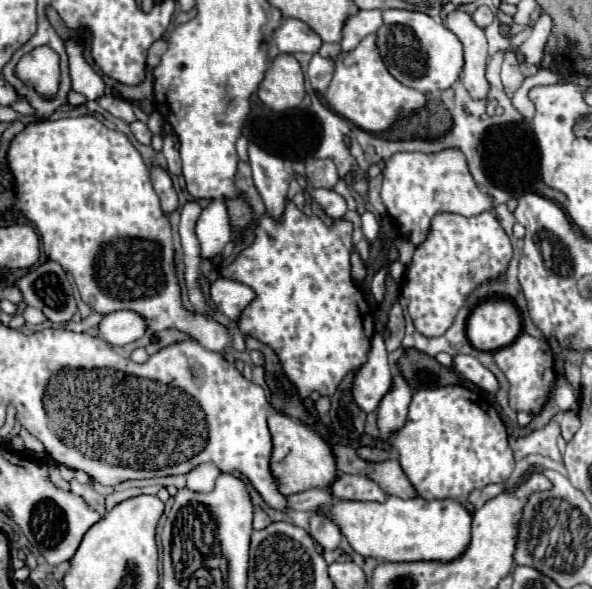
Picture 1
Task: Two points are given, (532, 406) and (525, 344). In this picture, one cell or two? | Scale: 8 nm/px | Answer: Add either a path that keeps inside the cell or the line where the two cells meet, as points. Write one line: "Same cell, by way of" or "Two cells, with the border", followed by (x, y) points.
Same cell, by way of (525, 395), (527, 383)

